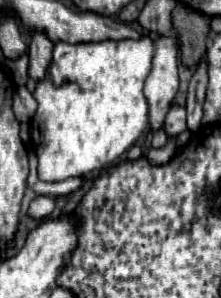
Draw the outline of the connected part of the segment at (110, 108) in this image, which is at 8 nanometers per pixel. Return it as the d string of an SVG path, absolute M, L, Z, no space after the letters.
M150 36L138 40L104 40L86 44L56 42L52 62L48 66L46 80L34 90L38 110L32 120L36 156L38 156L38 176L44 182L60 182L70 176L84 176L100 170L120 158L144 132L148 126L148 100L142 92L146 76L152 70L154 42Z

